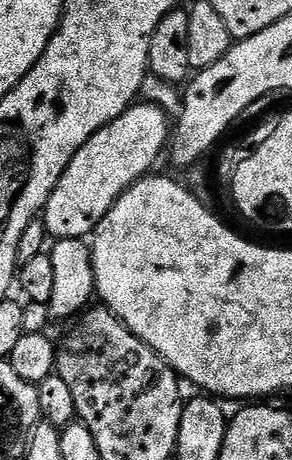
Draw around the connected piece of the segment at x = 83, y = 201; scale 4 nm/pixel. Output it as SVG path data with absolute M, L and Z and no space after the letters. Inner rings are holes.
M153 102L138 103L131 103L126 112L120 114L120 118L116 118L112 122L108 122L108 126L96 130L96 134L92 134L92 138L88 138L88 142L84 142L84 146L80 146L80 150L76 150L76 158L72 158L72 162L68 162L68 170L64 170L64 174L60 174L60 182L56 182L56 190L52 190L44 209L47 237L53 238L55 241L81 240L89 237L98 229L98 223L102 221L104 214L108 214L108 210L112 210L115 202L136 181L142 179L153 169L150 167L157 162L161 152L163 155L172 136L171 117L170 120L166 117L167 109L165 107Z

